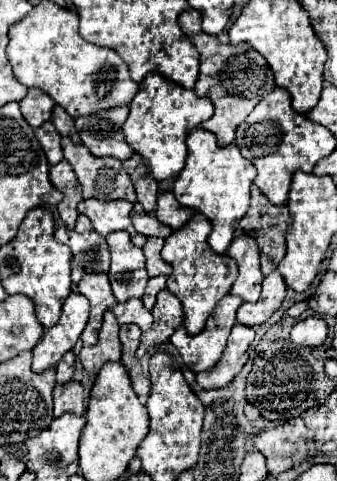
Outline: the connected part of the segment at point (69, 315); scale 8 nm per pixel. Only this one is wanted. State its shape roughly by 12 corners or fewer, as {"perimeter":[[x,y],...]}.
{"perimeter":[[71,292],[33,348],[33,372],[53,368],[79,340],[89,300]]}

